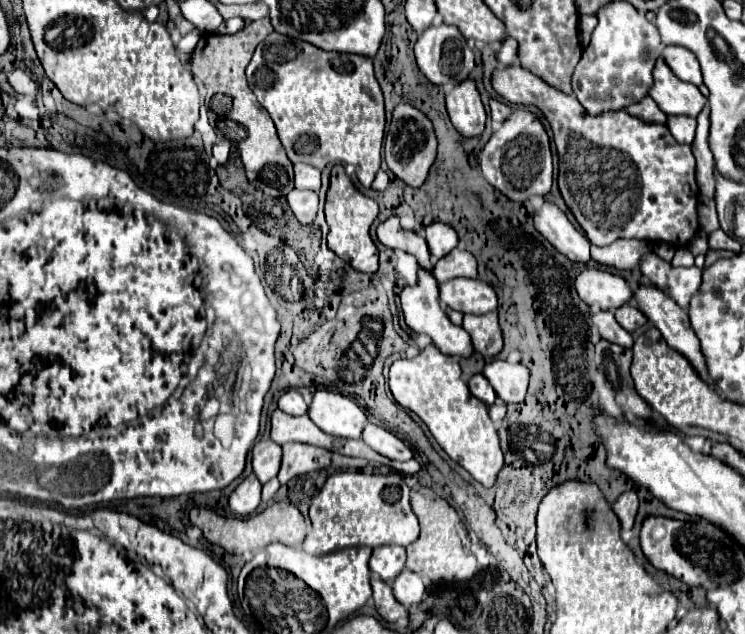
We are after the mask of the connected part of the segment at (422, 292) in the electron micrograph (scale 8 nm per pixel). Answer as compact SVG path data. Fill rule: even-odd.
M419 268L417 284L415 286L403 286L399 298L401 298L401 310L403 310L403 316L405 316L405 324L417 334L431 336L433 344L443 354L469 356L473 352L473 344L471 344L469 334L461 326L451 324L447 314L441 310L441 306L439 306L439 284L437 284L437 280L431 272L427 272L425 268Z

